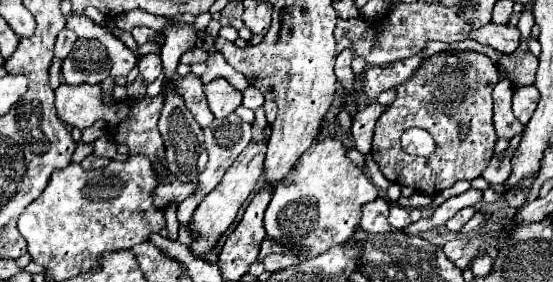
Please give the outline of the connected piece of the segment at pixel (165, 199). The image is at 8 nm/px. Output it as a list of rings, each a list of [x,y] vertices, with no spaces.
[[[168,175],[168,183],[160,181],[160,185],[158,185],[156,191],[154,191],[154,205],[156,205],[158,209],[164,209],[164,207],[166,207],[168,203],[172,203],[172,201],[180,203],[180,201],[184,201],[188,195],[192,195],[194,189],[196,189],[196,183],[186,185],[186,183],[176,181],[172,175]]]

